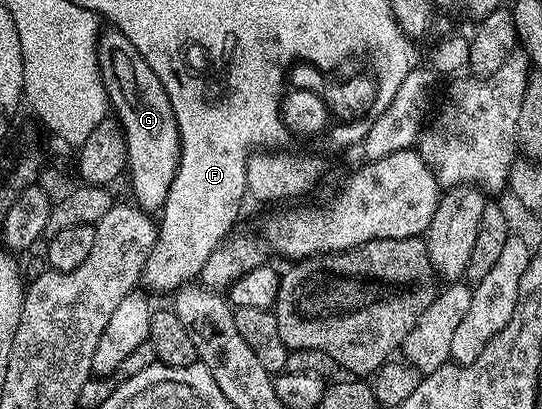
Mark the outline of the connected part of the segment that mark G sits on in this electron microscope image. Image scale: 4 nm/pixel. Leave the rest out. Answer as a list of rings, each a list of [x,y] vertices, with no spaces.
[[[104,31],[97,41],[97,55],[110,107],[123,125],[129,177],[138,198],[136,201],[145,210],[162,209],[179,169],[179,131],[169,94],[165,86],[161,86],[157,74],[153,74],[149,62],[141,58],[137,46],[133,46],[123,32]]]

